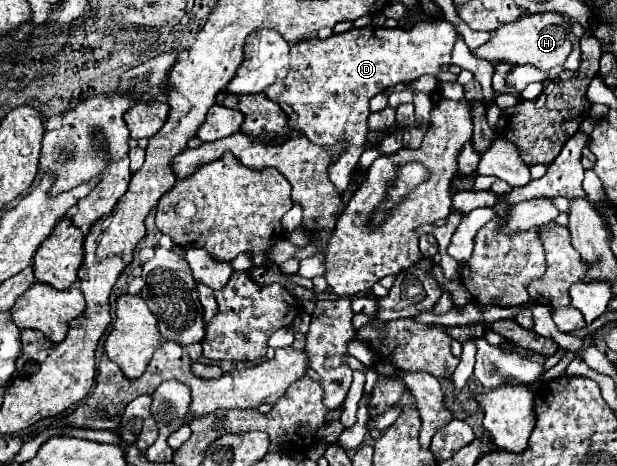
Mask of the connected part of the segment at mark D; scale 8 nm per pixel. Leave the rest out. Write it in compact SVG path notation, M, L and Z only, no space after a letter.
M418 21L412 29L368 25L346 33L334 33L328 39L302 39L292 45L292 61L286 79L272 83L264 93L276 103L288 103L298 113L298 127L314 145L332 151L334 145L346 143L346 151L328 167L328 179L344 193L366 149L368 101L396 83L410 83L426 73L438 77L438 73L450 65L454 43L456 27L450 21Z

